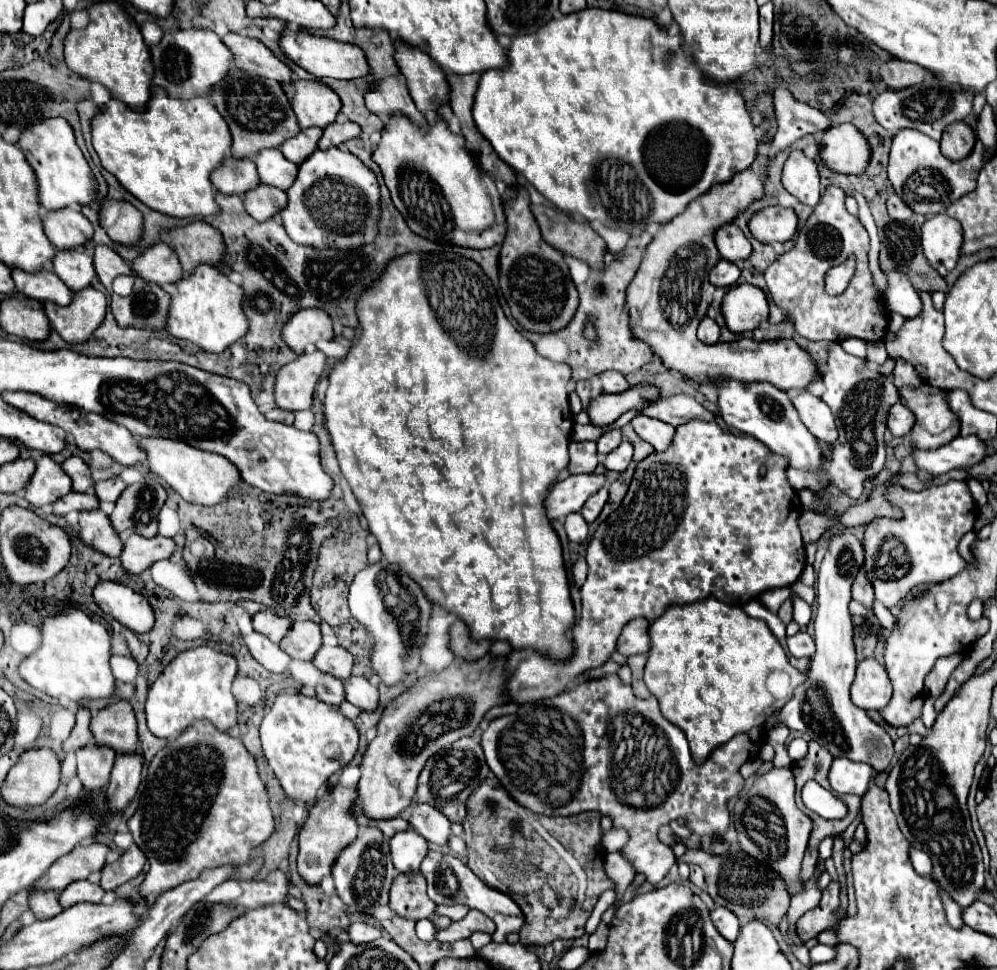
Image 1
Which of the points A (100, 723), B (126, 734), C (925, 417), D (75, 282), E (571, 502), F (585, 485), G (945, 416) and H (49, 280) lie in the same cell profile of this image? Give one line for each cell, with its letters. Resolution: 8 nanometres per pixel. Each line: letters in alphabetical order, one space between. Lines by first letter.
A B
C G
D
E F
H

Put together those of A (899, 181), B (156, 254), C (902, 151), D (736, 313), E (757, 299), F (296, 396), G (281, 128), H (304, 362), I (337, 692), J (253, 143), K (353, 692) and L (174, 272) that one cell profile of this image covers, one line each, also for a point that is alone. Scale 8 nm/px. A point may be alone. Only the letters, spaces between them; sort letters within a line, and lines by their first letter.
A C
B L
D E
F H
G J
I
K

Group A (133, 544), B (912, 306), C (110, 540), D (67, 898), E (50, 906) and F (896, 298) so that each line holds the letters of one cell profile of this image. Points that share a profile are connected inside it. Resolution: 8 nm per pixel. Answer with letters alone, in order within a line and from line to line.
A
B F
C
D
E

